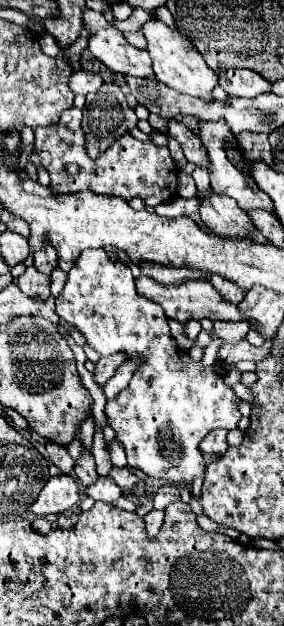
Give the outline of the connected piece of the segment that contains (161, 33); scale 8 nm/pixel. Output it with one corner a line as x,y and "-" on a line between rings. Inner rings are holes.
149,19
147,23
143,23
141,33
147,39
147,51
153,59
153,73
159,81
163,81
165,85
169,85
171,89
179,93
187,93
193,97
201,97
205,101
213,101
211,91
217,87
217,73
205,63
205,59
197,53
197,49
187,37
183,37
177,29
167,27
159,19

